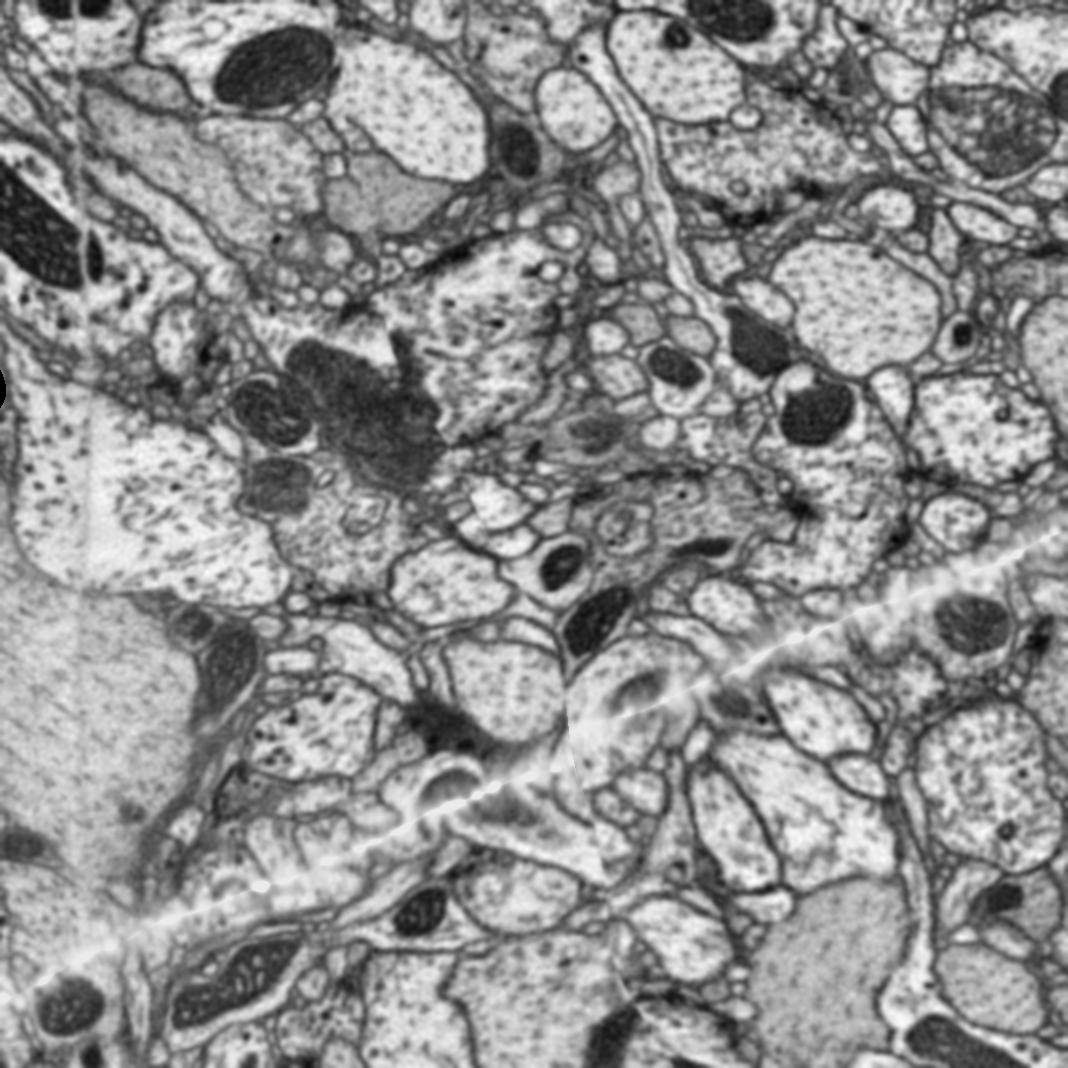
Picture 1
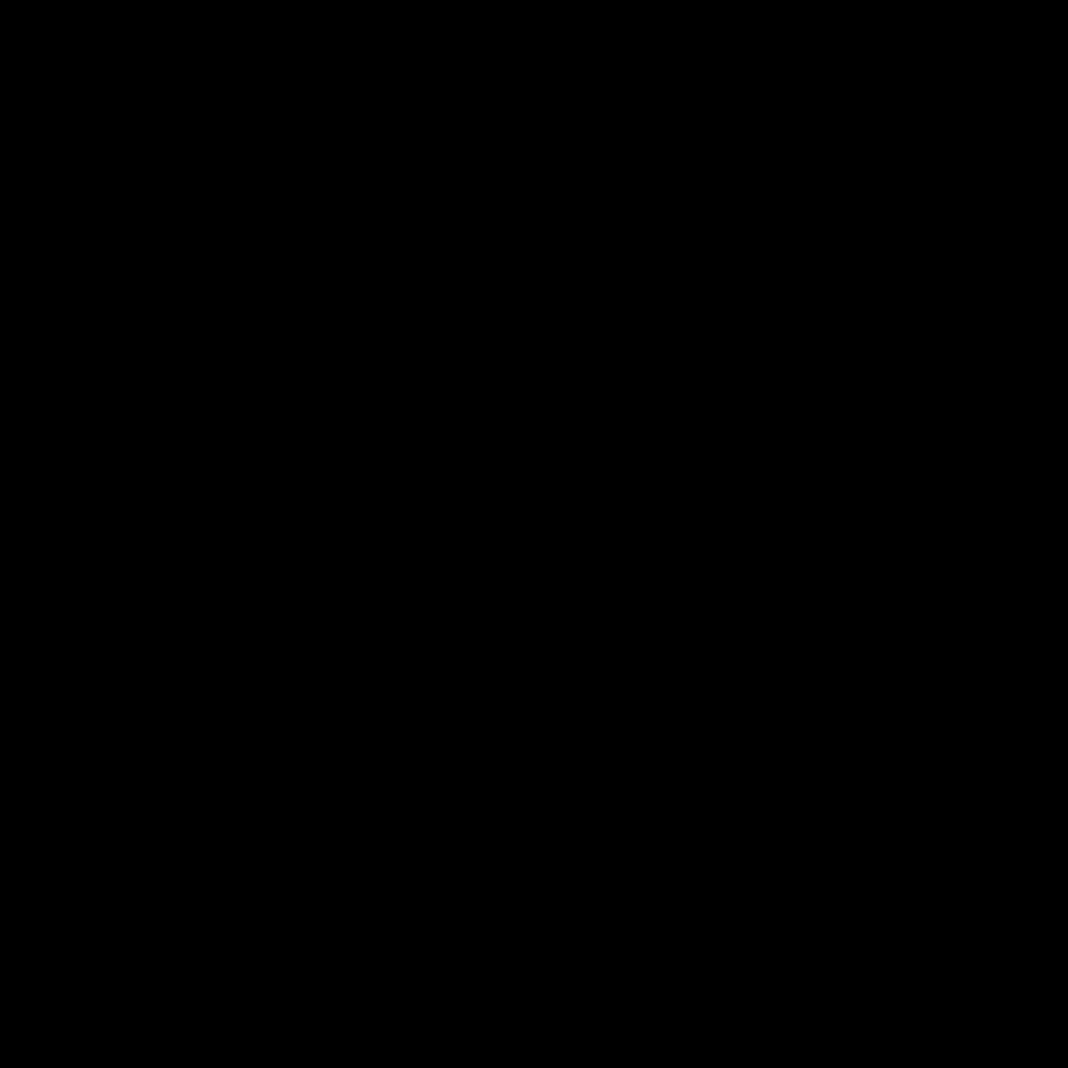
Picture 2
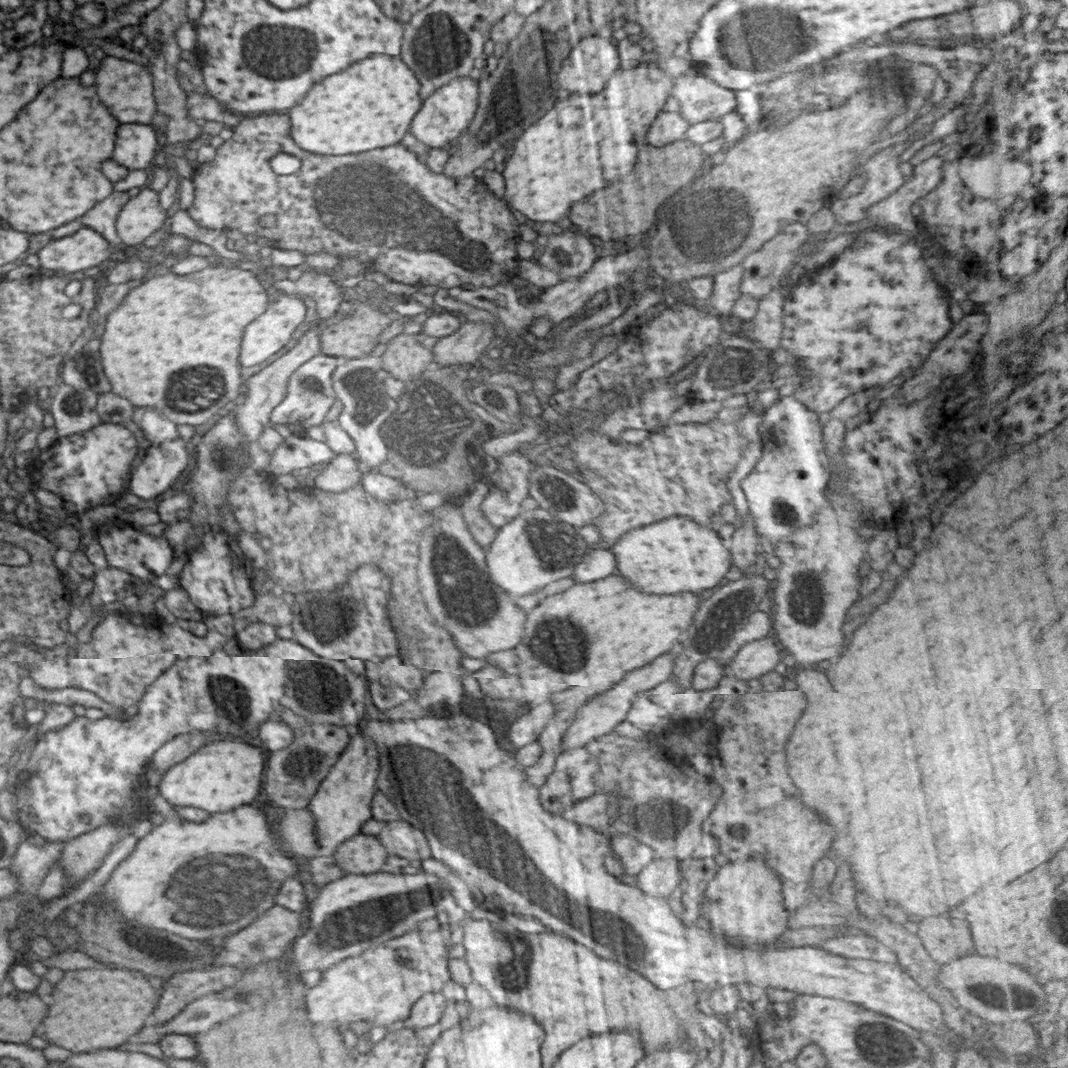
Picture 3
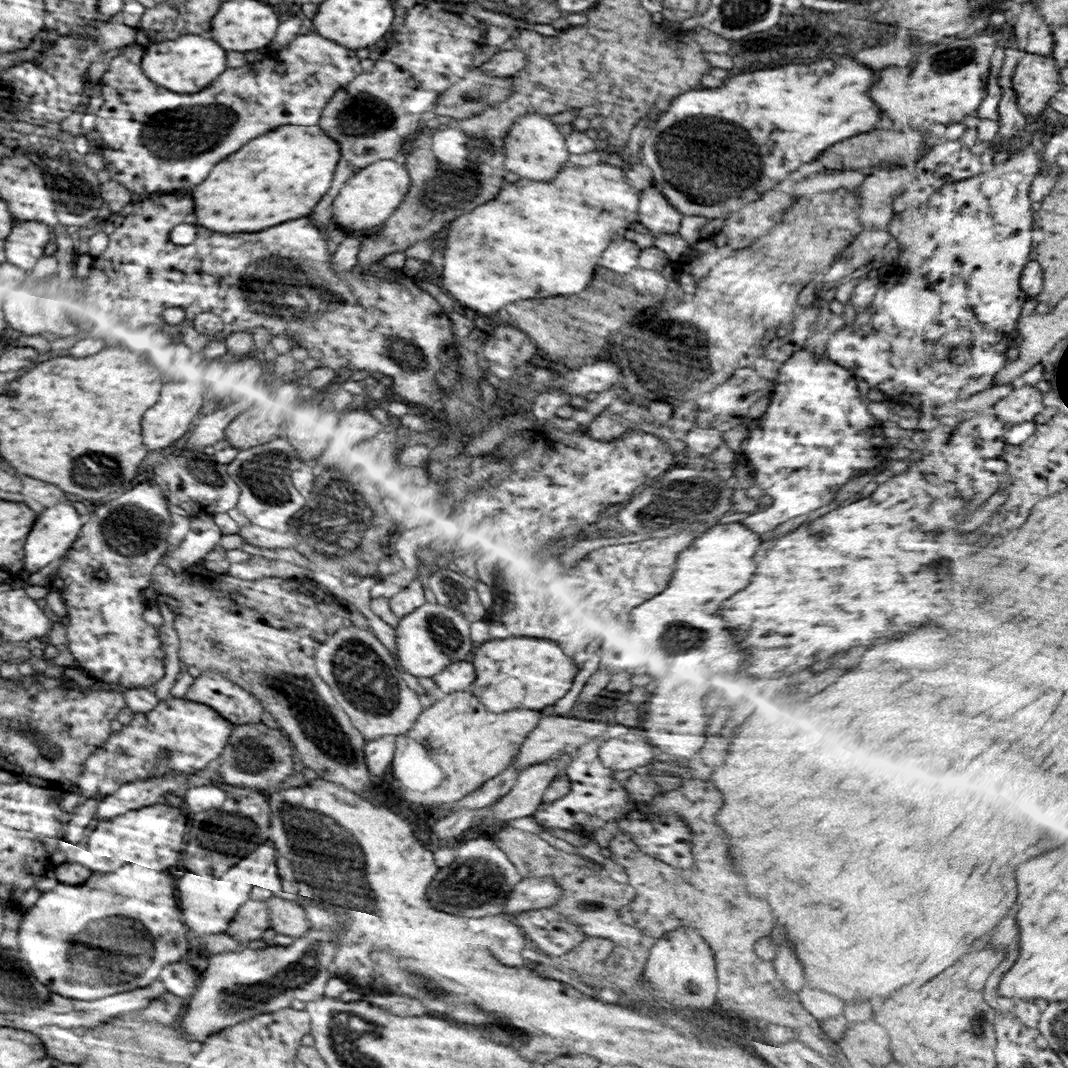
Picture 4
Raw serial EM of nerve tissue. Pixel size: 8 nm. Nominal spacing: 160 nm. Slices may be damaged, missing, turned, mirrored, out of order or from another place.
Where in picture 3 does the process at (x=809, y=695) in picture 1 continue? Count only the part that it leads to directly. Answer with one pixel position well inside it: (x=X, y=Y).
(x=218, y=778)

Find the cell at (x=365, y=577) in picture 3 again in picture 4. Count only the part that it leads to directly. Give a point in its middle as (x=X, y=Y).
(x=236, y=704)

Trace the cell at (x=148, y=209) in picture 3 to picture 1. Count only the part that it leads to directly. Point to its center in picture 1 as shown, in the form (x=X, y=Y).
(x=887, y=207)

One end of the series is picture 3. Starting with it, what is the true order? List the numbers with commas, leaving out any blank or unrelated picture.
3, 4, 1

